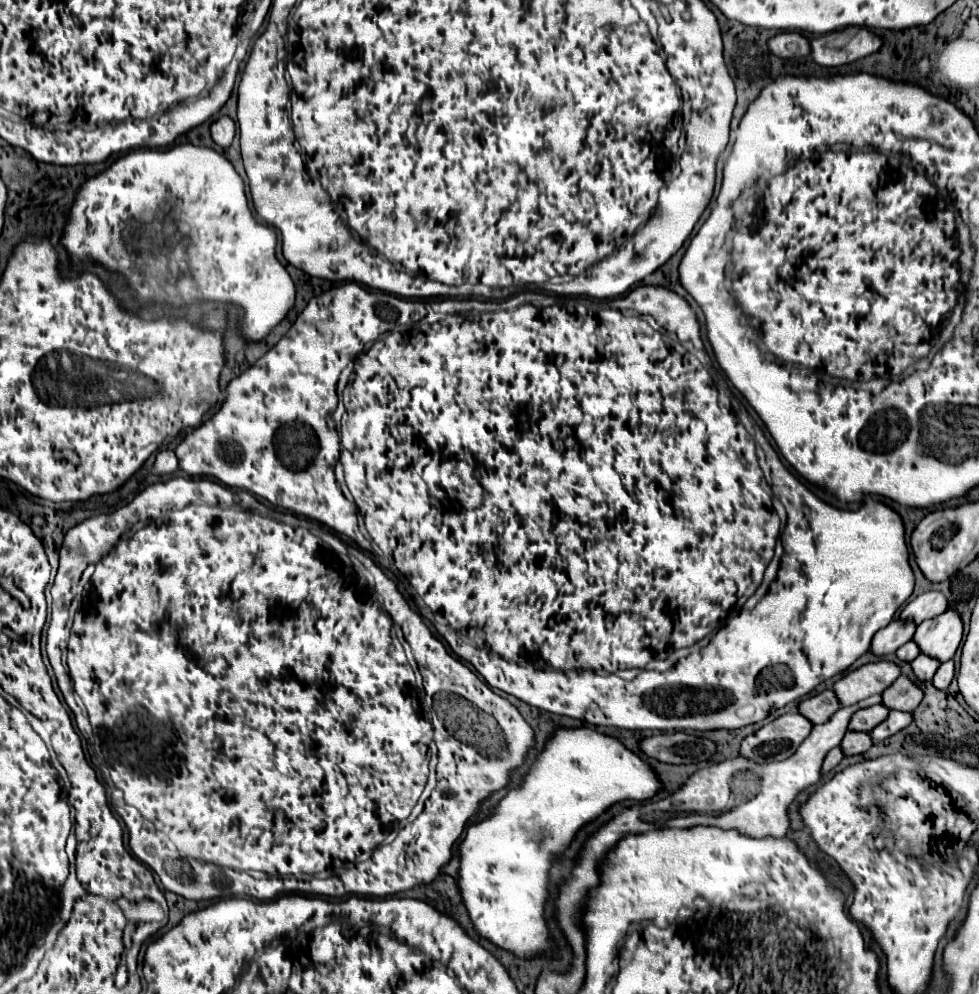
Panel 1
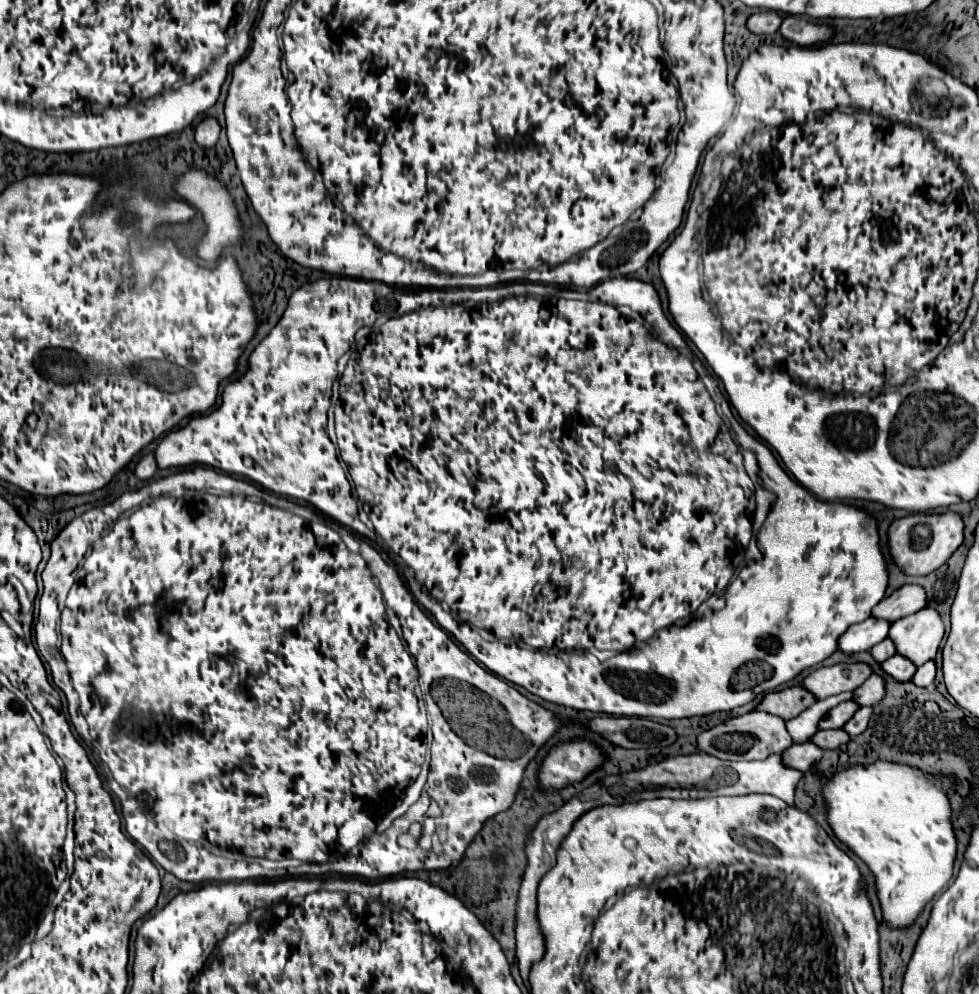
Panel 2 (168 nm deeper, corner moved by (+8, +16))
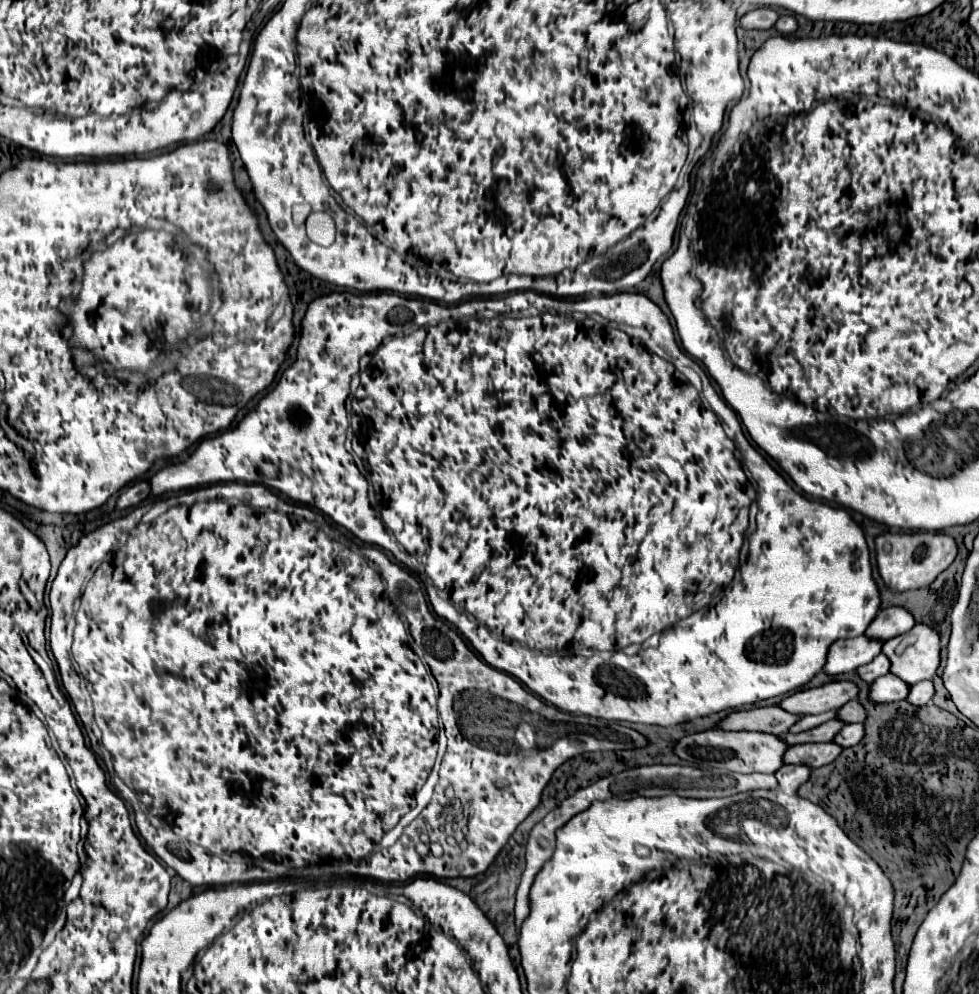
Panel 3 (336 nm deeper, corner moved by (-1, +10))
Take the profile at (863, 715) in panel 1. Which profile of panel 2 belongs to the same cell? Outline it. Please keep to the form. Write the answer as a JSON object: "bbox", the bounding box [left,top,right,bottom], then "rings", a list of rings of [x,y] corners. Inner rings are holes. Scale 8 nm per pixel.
{"bbox":[820,700,858,730],"rings":[[[848,700],[848,702],[838,704],[836,708],[832,708],[832,710],[820,720],[820,730],[842,728],[856,710],[858,710],[858,704],[854,704],[854,700]]]}

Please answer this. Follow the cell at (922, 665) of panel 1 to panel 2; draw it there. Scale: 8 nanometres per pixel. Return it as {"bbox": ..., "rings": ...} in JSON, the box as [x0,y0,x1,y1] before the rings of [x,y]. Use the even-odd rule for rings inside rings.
{"bbox":[882,654,916,682],"rings":[[[896,654],[896,656],[888,658],[888,660],[882,664],[882,670],[884,670],[888,676],[892,676],[896,682],[908,682],[908,680],[914,676],[916,666],[914,666],[908,658]]]}

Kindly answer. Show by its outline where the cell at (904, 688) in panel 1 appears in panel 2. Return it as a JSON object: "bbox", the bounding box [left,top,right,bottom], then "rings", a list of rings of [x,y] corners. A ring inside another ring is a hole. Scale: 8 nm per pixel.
{"bbox":[854,674,884,706],"rings":[[[872,674],[860,688],[854,690],[854,702],[858,706],[874,706],[884,698],[884,680]]]}

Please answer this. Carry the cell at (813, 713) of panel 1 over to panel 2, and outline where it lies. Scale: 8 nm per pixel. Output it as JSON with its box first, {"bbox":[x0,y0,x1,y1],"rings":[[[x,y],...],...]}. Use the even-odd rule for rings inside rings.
{"bbox":[754,686,816,720],"rings":[[[792,686],[792,688],[780,690],[780,692],[766,694],[754,710],[768,712],[768,714],[780,716],[784,720],[790,720],[790,718],[796,718],[800,712],[804,712],[814,702],[816,702],[816,698],[810,692],[806,692],[802,686]]]}

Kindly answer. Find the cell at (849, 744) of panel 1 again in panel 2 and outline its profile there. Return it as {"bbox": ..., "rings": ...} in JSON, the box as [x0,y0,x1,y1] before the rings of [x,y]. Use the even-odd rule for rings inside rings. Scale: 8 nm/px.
{"bbox":[810,730,850,750],"rings":[[[818,730],[810,742],[822,750],[834,750],[834,748],[846,744],[848,740],[850,740],[850,736],[844,730]]]}

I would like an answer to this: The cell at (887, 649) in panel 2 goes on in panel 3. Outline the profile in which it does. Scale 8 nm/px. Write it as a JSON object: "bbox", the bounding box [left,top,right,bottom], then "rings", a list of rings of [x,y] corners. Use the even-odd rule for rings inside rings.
{"bbox":[857,654,889,682],"rings":[[[879,654],[877,658],[873,658],[869,664],[857,668],[859,676],[865,680],[865,682],[873,682],[875,678],[883,676],[889,672],[889,658],[885,654]]]}

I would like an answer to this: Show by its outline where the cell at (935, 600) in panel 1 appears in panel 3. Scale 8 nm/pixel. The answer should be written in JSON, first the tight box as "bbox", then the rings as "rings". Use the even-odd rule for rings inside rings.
{"bbox":[867,606,915,640],"rings":[[[889,606],[879,610],[877,618],[869,624],[867,634],[873,638],[889,640],[893,636],[901,636],[915,626],[915,618],[903,606]]]}

